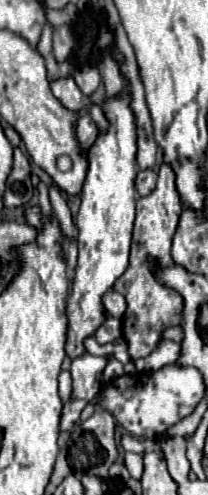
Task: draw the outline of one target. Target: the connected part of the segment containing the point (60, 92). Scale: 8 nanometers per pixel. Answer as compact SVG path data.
M68 76L68 78L56 78L50 82L52 86L52 92L56 98L60 98L60 102L70 108L70 110L87 110L90 104L88 96L84 96L80 92L80 88L76 86L74 78Z

